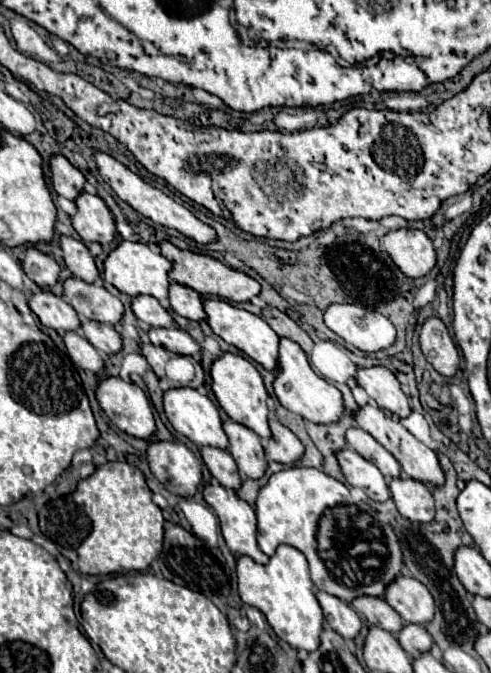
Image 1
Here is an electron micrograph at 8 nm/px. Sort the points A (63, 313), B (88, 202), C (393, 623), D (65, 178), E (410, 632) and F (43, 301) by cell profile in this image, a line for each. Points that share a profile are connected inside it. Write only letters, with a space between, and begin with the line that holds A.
A F
B
C
D
E

